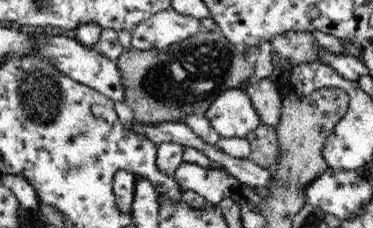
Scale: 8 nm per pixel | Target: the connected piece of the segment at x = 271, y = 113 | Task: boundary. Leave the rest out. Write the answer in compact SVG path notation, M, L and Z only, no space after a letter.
M270 77L261 78L255 82L247 83L246 94L251 99L253 108L257 110L261 123L275 127L279 123L279 115L282 111L283 95Z

